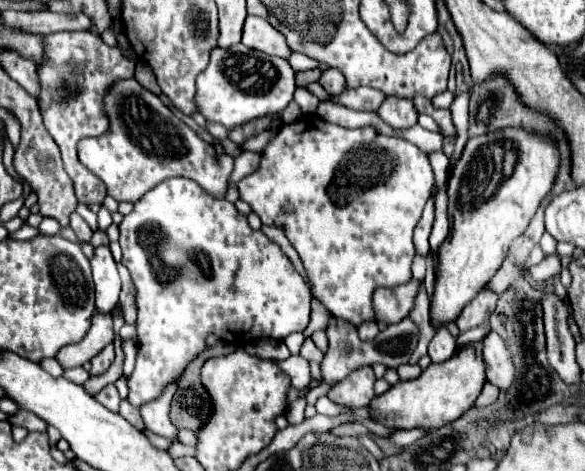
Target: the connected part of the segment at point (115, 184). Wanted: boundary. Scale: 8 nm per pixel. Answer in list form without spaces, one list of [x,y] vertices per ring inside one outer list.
[[[126,79],[116,83],[106,95],[106,111],[110,117],[110,131],[100,137],[88,137],[78,143],[78,159],[84,167],[88,167],[94,175],[98,175],[106,187],[108,195],[116,201],[130,201],[136,203],[142,195],[154,189],[158,183],[170,177],[186,177],[196,181],[208,195],[214,199],[222,199],[228,189],[228,177],[234,169],[234,157],[222,153],[218,155],[216,149],[204,143],[184,121],[180,121],[154,93],[146,91],[136,79]]]

